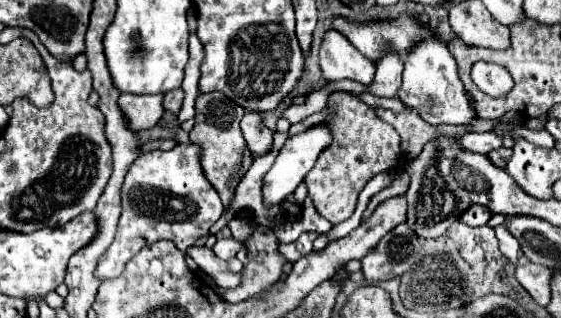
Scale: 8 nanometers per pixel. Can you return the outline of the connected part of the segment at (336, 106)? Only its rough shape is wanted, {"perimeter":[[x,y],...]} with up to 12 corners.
{"perimeter":[[333,91],[333,141],[305,185],[319,215],[353,215],[365,183],[403,169],[399,133]]}

